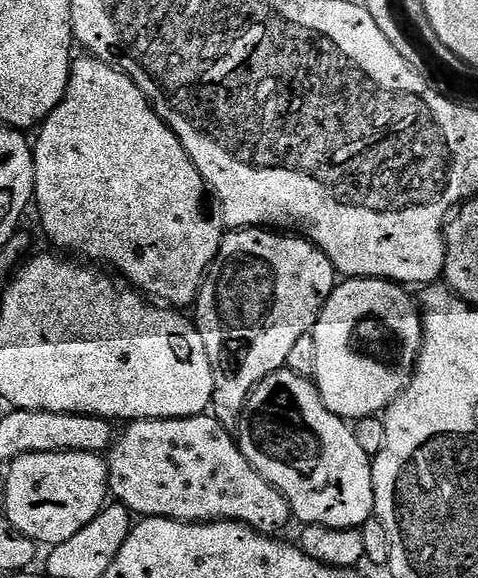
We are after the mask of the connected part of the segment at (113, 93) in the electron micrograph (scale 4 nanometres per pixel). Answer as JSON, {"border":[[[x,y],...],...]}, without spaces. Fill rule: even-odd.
{"border":[[[89,55],[81,56],[73,58],[64,99],[46,116],[46,120],[37,130],[37,133],[39,132],[38,138],[33,138],[32,141],[34,150],[33,204],[36,209],[38,205],[38,217],[42,220],[42,229],[46,232],[47,239],[55,245],[55,247],[53,246],[55,250],[71,249],[74,253],[83,253],[84,256],[91,257],[91,259],[86,258],[91,262],[101,263],[103,266],[111,265],[111,267],[106,267],[125,278],[129,284],[145,294],[147,298],[157,299],[170,307],[193,306],[197,302],[202,282],[206,280],[206,274],[210,272],[210,265],[216,259],[218,248],[224,236],[224,226],[221,220],[209,221],[206,218],[206,209],[202,206],[202,196],[207,196],[208,186],[203,181],[198,168],[192,163],[188,151],[184,151],[178,136],[167,127],[164,119],[160,119],[158,112],[150,104],[150,98],[144,95],[144,91],[140,91],[140,87],[136,87],[133,79],[114,65],[98,61]]]}

